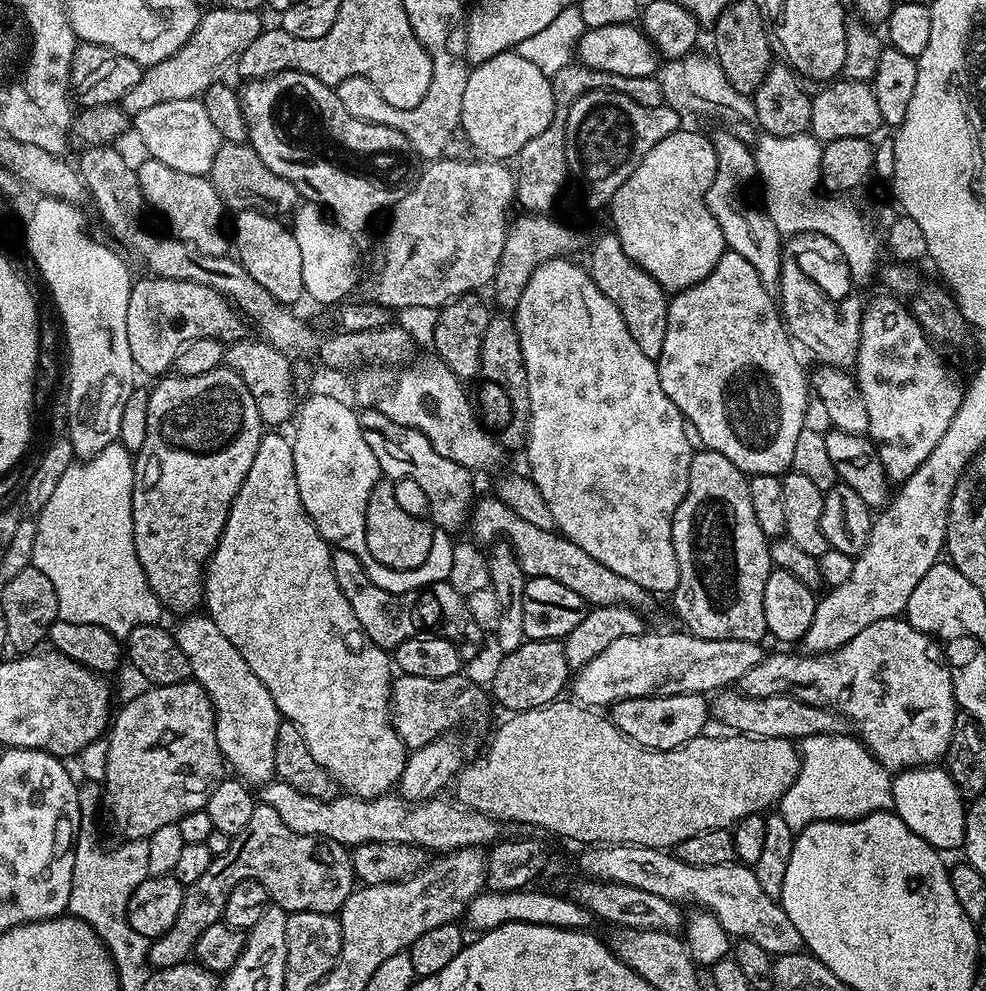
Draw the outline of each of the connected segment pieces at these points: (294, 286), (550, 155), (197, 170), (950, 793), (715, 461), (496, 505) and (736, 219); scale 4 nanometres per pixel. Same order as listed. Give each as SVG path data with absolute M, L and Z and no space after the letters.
M237 212L236 219L236 252L235 259L265 290L270 290L272 297L278 302L296 306L305 299L302 282L302 253L298 250L298 242L294 238L291 227L283 219L267 216L261 212Z
M579 62L558 70L557 73L550 76L550 79L554 90L556 113L550 122L550 126L546 126L546 130L542 130L542 134L538 134L538 138L530 138L530 142L526 142L526 146L522 146L518 157L520 169L517 167L514 172L516 200L518 204L524 207L521 209L528 214L551 213L553 211L552 207L559 202L560 195L564 192L564 176L569 175L568 166L564 159L564 127L568 117L568 108L577 98L587 92L594 92L597 88L610 88L613 92L626 94L630 98L634 98L634 102L651 108L665 103L666 100L656 76L628 78L622 74L599 72L593 68L587 68Z
M175 99L171 102L162 102L161 105L150 106L149 109L145 109L139 112L138 115L132 118L133 131L137 132L143 146L146 148L145 152L151 159L158 160L166 163L166 166L170 166L171 169L178 170L179 173L194 174L195 176L209 175L212 171L213 160L215 154L218 152L221 146L221 138L218 134L218 130L215 129L215 125L211 123L209 115L206 113L206 108L201 99Z
M943 767L907 768L904 772L895 773L892 776L891 811L902 818L902 822L906 822L906 826L910 826L910 830L914 830L914 834L918 834L918 838L922 838L931 848L959 849L963 845L966 801Z
M709 448L693 451L686 494L672 519L678 586L670 594L670 600L677 618L684 623L681 625L698 638L760 642L768 631L766 614L762 610L762 590L766 590L766 578L774 565L768 549L769 537L764 535L762 526L758 526L758 518L754 518L748 482L749 477L738 470L730 458Z
M488 494L485 500L477 499L470 513L471 539L480 546L492 546L504 541L512 548L513 554L520 563L527 577L541 576L554 578L554 582L562 582L569 590L574 590L583 598L585 605L600 607L628 607L635 610L648 608L654 600L653 593L646 591L638 582L630 582L630 578L622 578L622 574L614 574L598 558L590 558L582 546L574 546L559 531L541 530L538 526L518 518L510 506L506 506L495 495Z
M728 132L713 135L711 142L716 148L716 173L704 204L722 230L727 251L742 254L742 258L746 258L746 262L750 262L750 266L758 270L758 278L762 278L767 288L775 289L780 282L782 237L768 213L759 207L752 208L751 202L748 201L748 191L751 190L752 184L754 188L758 180L756 153L749 145L747 148L738 137L731 136Z

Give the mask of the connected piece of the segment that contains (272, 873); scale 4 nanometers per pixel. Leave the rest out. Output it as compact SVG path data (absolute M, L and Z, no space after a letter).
M257 803L254 814L250 814L250 822L237 836L232 837L230 850L226 854L212 857L210 866L198 882L187 885L182 898L182 910L178 910L178 918L174 918L174 926L166 930L166 934L155 937L149 946L149 962L153 969L169 968L185 963L195 953L198 938L210 926L221 923L226 906L226 898L230 898L230 890L243 880L257 880L266 886L268 899L280 908L285 908L289 914L294 912L327 912L339 913L346 898L357 887L356 871L352 869L352 854L345 845L333 840L323 840L320 836L307 836L295 832L286 826L278 810L274 806Z

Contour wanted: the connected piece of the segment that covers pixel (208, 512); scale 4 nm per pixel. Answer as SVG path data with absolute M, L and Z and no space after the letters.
M227 366L197 376L168 374L153 384L156 385L151 385L148 393L146 442L134 460L134 549L163 607L169 613L192 614L201 607L205 567L218 546L230 506L242 482L246 482L246 474L250 474L250 465L254 454L258 454L258 442L265 434L266 425L258 414L258 406L254 406L254 394L250 394L246 382Z

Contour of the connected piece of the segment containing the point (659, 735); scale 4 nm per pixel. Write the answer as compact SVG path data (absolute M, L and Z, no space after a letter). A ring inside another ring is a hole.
M700 694L639 696L633 700L620 700L617 704L611 705L610 719L612 725L635 744L665 752L690 742L705 731L704 723L709 723L710 720L710 704Z

